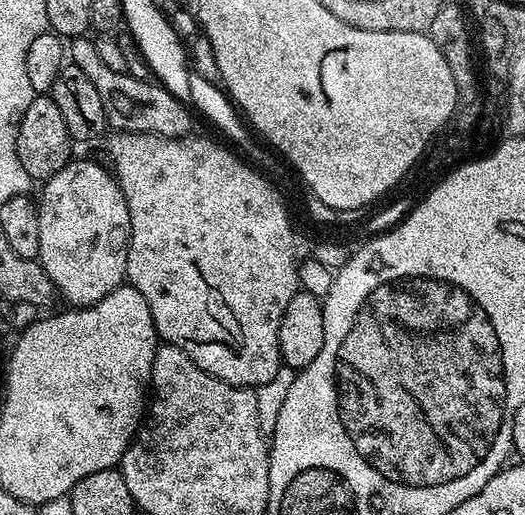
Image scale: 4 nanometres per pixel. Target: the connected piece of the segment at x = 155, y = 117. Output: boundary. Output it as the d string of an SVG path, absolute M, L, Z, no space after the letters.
M90 36L74 38L69 45L70 64L76 65L89 78L89 83L97 87L101 103L107 112L110 128L125 133L155 133L159 137L181 137L192 132L191 117L182 100L174 97L169 90L158 83L142 77L133 77L130 72L118 73L105 67L101 59L100 46L91 42Z

